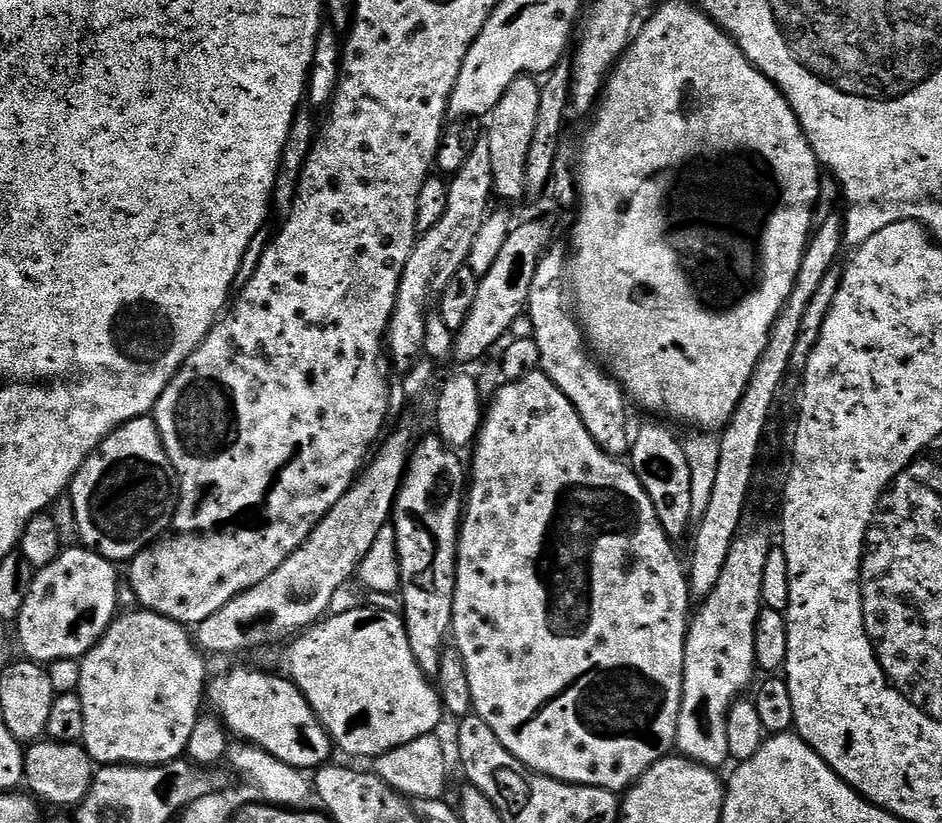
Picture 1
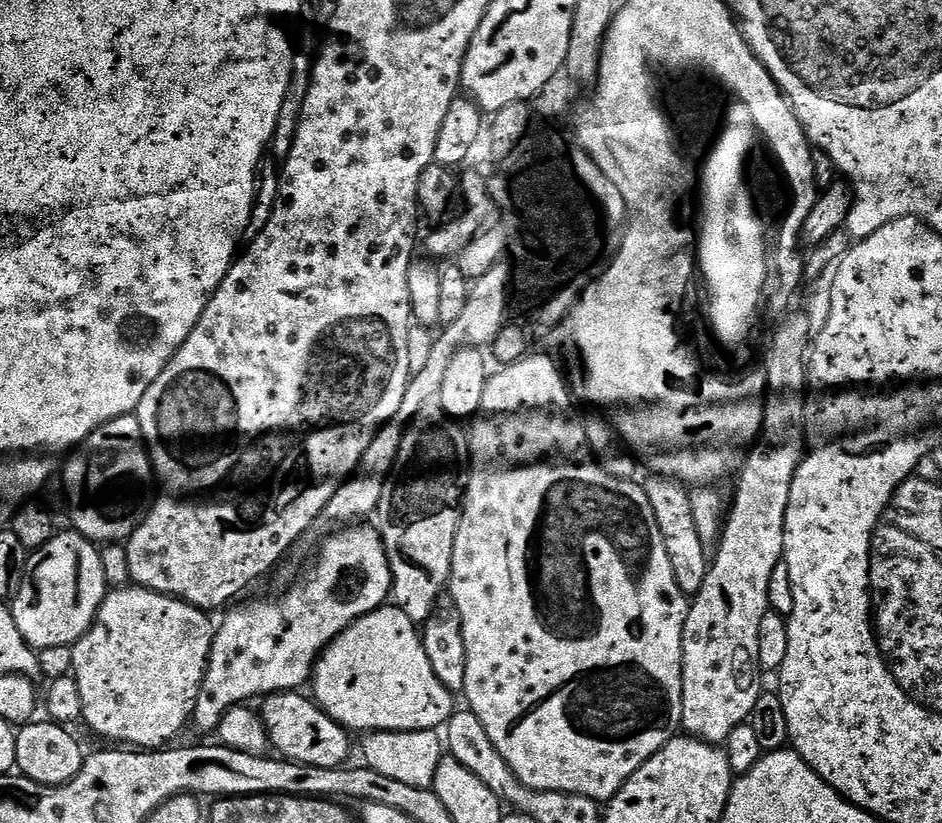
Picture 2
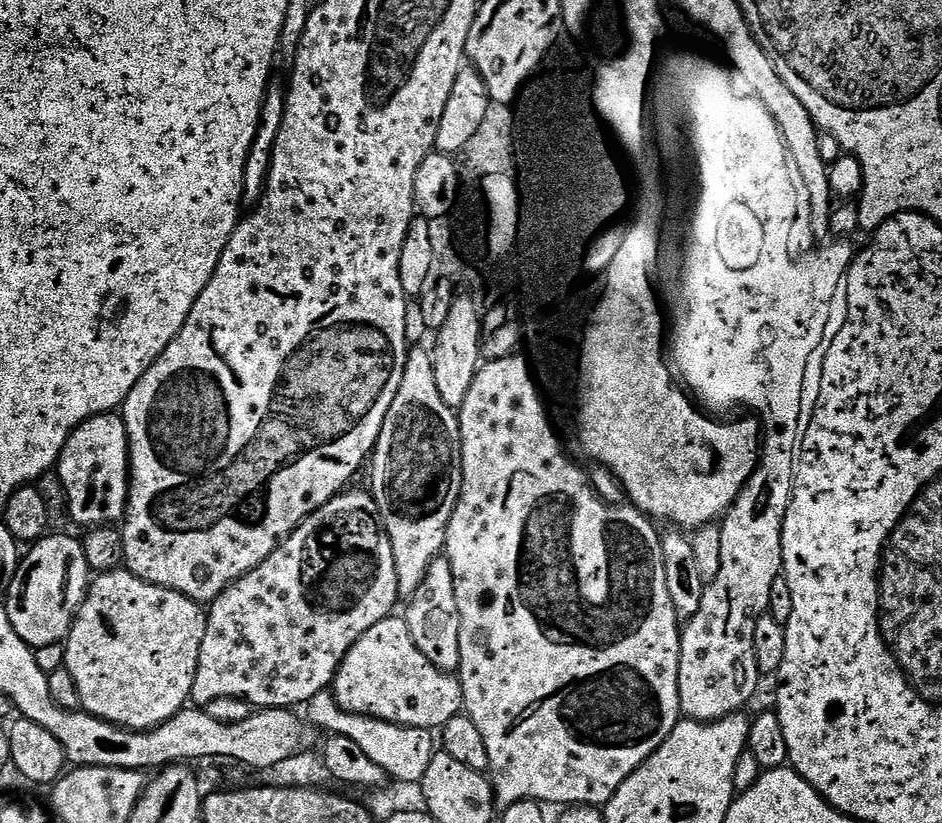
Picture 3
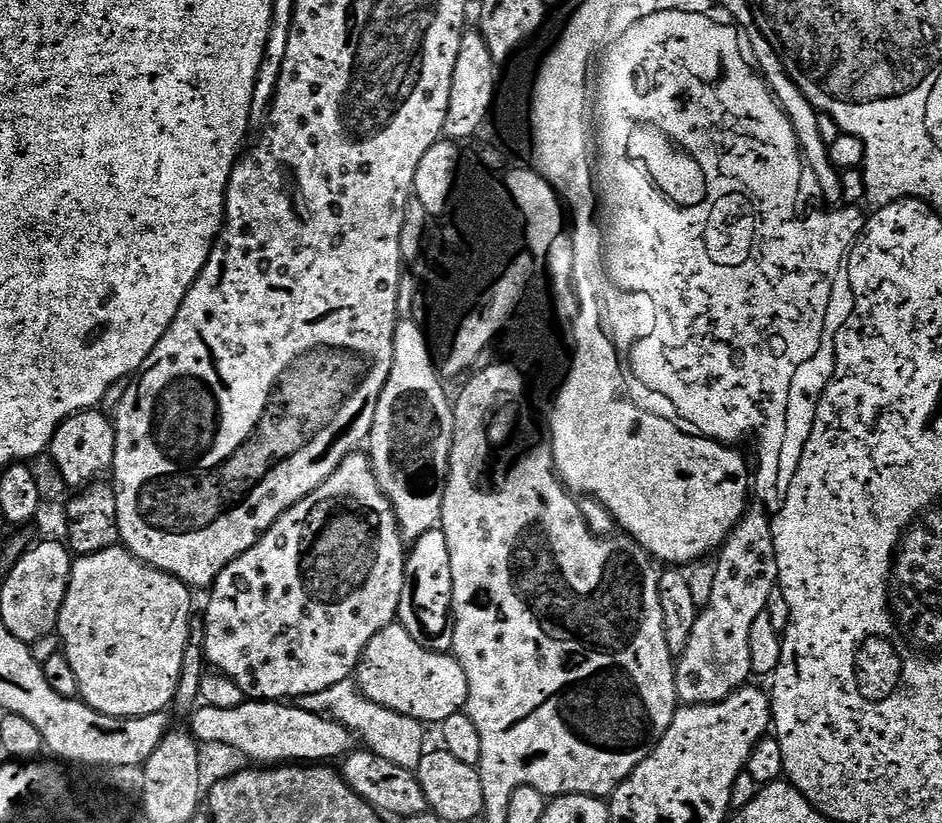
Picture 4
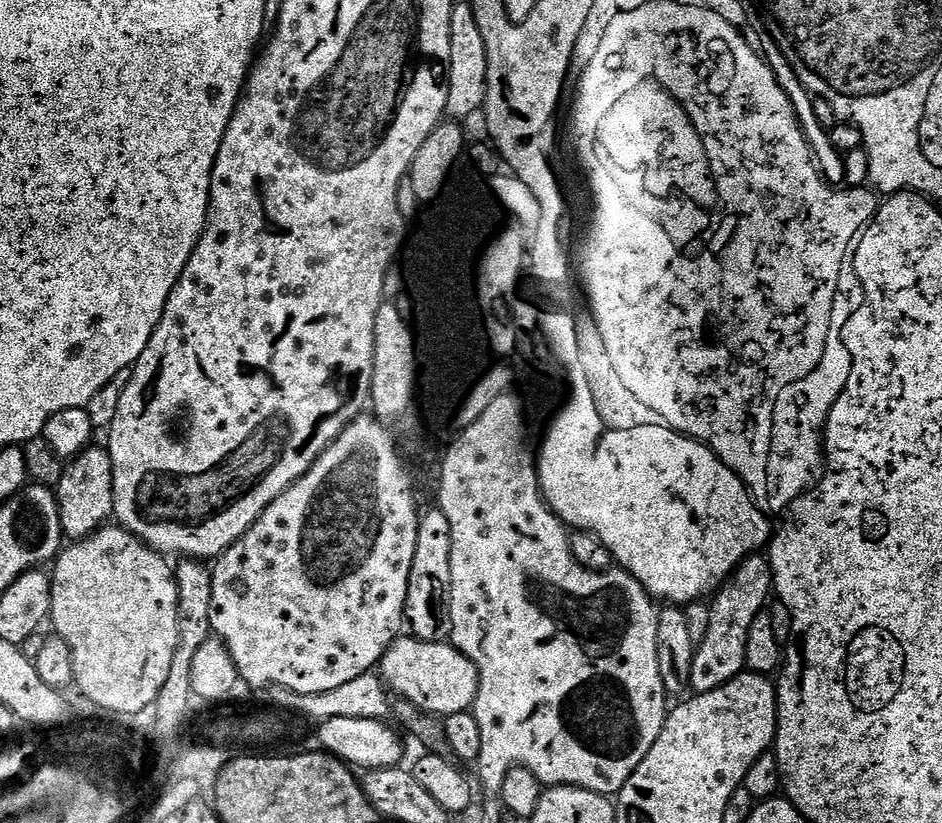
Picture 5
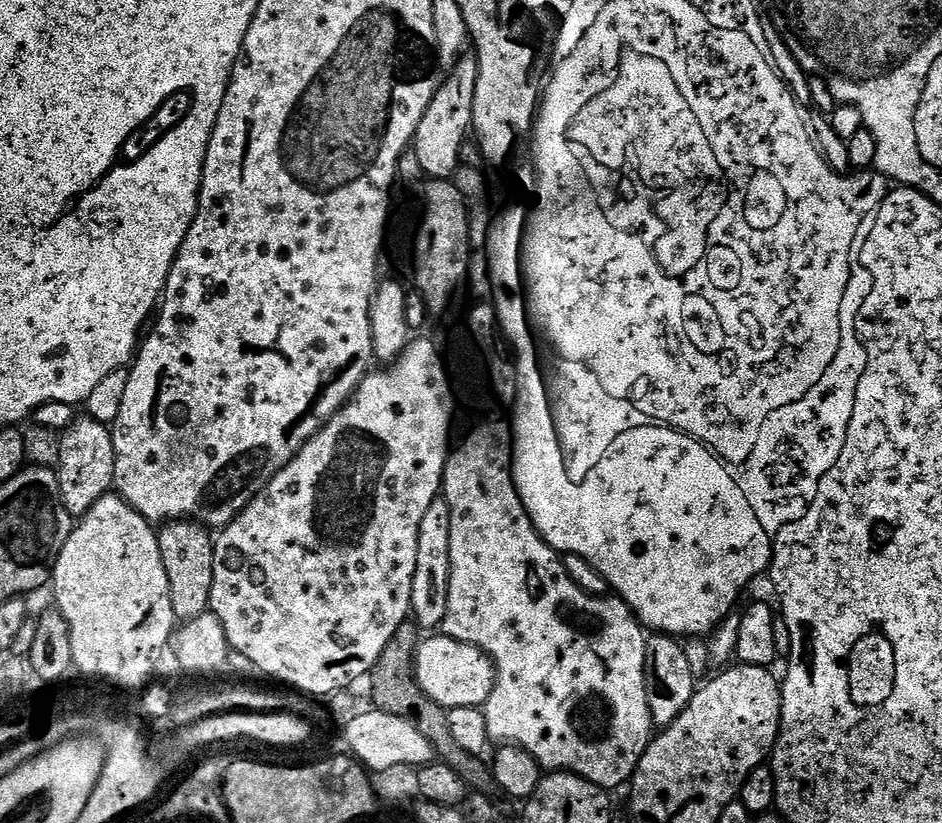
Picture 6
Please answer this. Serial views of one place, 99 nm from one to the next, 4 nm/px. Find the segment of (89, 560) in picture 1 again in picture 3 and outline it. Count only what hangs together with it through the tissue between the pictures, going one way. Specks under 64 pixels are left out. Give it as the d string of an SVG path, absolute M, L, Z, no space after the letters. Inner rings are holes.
M45 535L23 553L14 582L10 582L10 590L2 600L14 634L33 650L68 639L76 612L88 593L90 569L83 546L79 539L66 535Z

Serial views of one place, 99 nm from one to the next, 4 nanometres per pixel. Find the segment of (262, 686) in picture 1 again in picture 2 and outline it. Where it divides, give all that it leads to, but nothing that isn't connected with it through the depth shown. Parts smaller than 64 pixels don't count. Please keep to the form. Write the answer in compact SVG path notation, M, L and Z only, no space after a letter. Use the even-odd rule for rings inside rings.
M299 691L294 692L276 692L273 696L265 696L262 700L264 710L262 717L264 719L265 730L273 749L283 759L293 760L296 764L305 764L306 766L318 766L319 768L342 768L349 763L348 755L352 752L352 740L347 728L343 728L338 722L331 720L324 709L316 703L315 699L308 700Z

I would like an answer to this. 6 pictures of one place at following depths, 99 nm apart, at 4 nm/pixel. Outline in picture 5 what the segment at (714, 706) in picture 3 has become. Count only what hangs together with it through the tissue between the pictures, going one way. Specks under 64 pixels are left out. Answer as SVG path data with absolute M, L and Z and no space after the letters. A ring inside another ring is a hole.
M764 554L747 556L731 576L715 589L710 600L710 626L706 630L706 638L696 645L692 659L690 687L693 693L718 690L718 686L730 682L739 672L745 671L746 634L750 634L754 618L765 611L769 603L768 595L771 597L773 592L772 566Z

